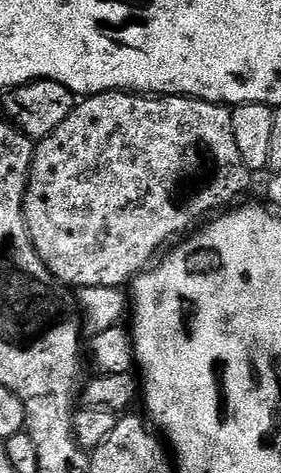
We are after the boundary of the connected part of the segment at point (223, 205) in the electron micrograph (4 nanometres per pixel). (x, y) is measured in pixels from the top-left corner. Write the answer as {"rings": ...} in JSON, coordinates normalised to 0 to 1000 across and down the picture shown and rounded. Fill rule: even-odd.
{"rings":[[[413,192],[299,205],[260,230],[238,258],[210,264],[178,288],[157,288],[121,311],[103,383],[89,395],[89,425],[75,450],[89,455],[89,476],[110,512],[178,579],[246,613],[324,605],[441,611],[470,603],[473,594],[619,510],[676,497],[690,484],[726,476],[762,452],[783,452],[819,436],[840,433],[858,419],[843,414],[865,412],[886,397],[893,366],[865,342],[865,332],[851,328],[851,307],[836,302],[836,275],[822,275],[826,247],[829,239],[804,222],[701,211],[690,203],[534,203]]]}

